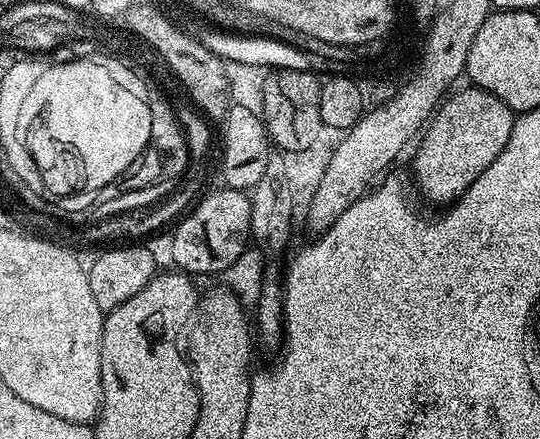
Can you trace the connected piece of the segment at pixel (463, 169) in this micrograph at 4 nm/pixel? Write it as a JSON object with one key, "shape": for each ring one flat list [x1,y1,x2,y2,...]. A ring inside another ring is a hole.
{"shape":[[469,88,459,93,451,92,437,106,436,115,430,117,421,134,422,142,414,153,417,188,420,193,422,188,423,195,430,201,457,201,462,192,494,162,496,155,506,149,512,135,514,110,488,91]]}

